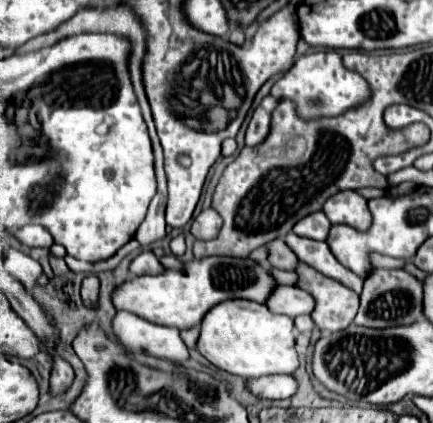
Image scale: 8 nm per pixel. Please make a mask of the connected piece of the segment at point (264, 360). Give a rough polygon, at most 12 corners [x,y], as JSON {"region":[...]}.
{"region":[[228,300],[204,316],[198,350],[246,380],[294,374],[294,320]]}

